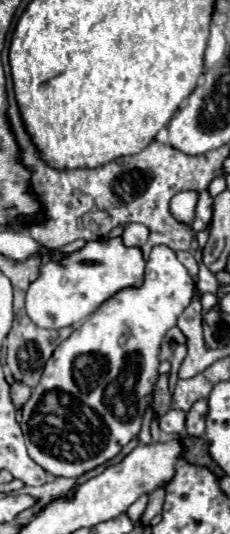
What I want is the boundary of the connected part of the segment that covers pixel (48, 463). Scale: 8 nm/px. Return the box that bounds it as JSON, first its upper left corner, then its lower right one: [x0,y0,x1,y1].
[20,245,194,479]

